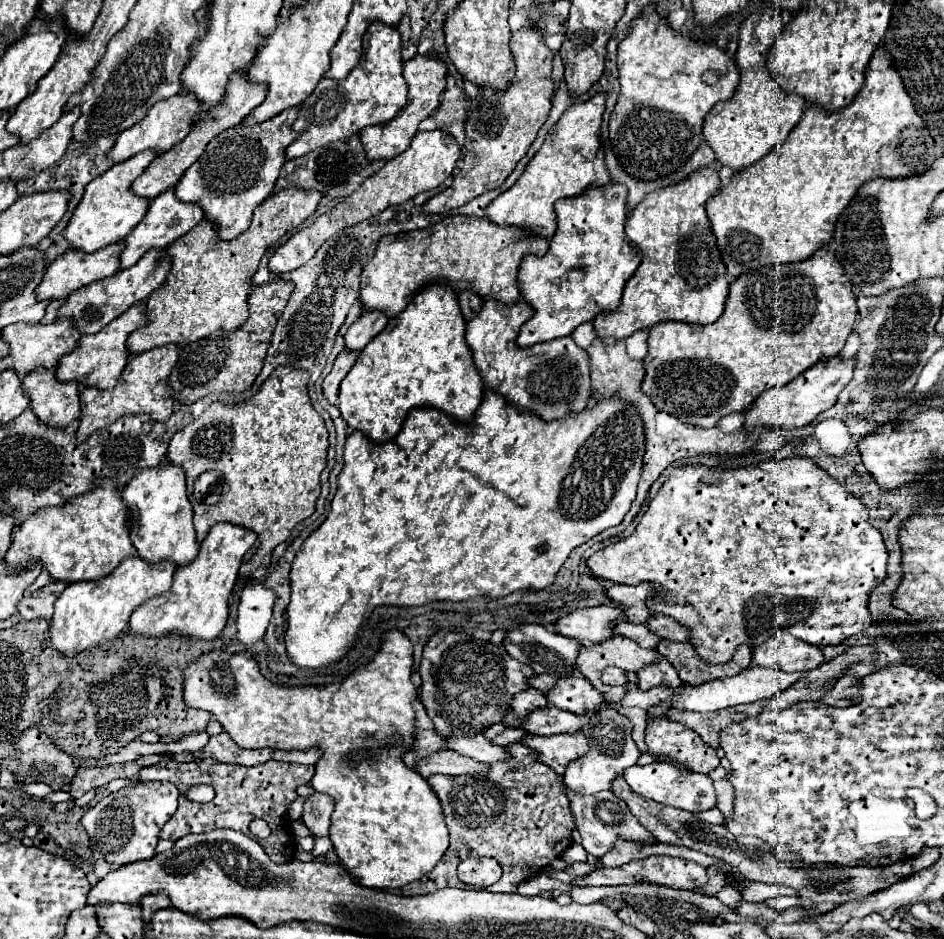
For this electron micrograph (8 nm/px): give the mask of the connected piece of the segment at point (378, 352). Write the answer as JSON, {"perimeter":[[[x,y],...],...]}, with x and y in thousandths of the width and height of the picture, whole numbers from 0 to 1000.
{"perimeter":[[[453,305],[439,315],[439,319],[411,343],[405,356],[400,356],[381,375],[377,388],[360,409],[358,437],[369,454],[383,458],[394,471],[407,473],[424,460],[428,448],[439,435],[464,435],[485,452],[498,452],[513,424],[513,411],[508,398],[500,386],[498,371],[492,362],[492,339],[479,307]]]}

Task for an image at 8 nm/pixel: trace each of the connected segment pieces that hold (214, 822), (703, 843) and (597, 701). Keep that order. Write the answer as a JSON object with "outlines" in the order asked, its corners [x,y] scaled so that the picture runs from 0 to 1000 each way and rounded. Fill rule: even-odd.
{"outlines":[[[[222,807],[210,809],[210,812],[167,812],[163,816],[155,816],[148,820],[148,833],[159,831],[178,831],[184,833],[191,841],[191,856],[184,869],[171,882],[168,891],[186,897],[189,892],[201,888],[201,886],[222,886],[227,882],[248,882],[265,890],[263,878],[267,871],[280,871],[284,880],[288,882],[288,888],[284,892],[284,901],[278,901],[280,907],[286,912],[288,918],[299,920],[303,916],[311,914],[314,897],[311,890],[305,884],[301,865],[305,863],[307,854],[316,848],[314,839],[318,835],[326,835],[333,824],[333,816],[322,814],[305,814],[294,809],[284,809],[273,816],[252,816],[252,814],[235,814],[227,812]],[[208,835],[222,835],[229,843],[229,850],[220,856],[210,856],[197,850],[197,843],[201,837]]],[[[653,829],[648,833],[648,843],[659,850],[667,865],[678,873],[678,878],[697,895],[706,899],[722,899],[733,905],[746,907],[750,912],[761,914],[763,918],[775,922],[786,935],[799,937],[799,939],[816,939],[816,941],[831,941],[841,948],[845,948],[847,956],[860,958],[860,961],[892,961],[903,956],[913,956],[917,952],[930,950],[934,946],[941,946],[953,935],[960,935],[968,931],[964,927],[964,920],[951,918],[941,924],[924,924],[924,922],[890,922],[890,920],[852,920],[852,918],[828,918],[824,916],[816,905],[807,903],[807,895],[799,890],[778,890],[769,880],[756,880],[742,871],[737,871],[733,865],[718,863],[712,858],[697,856],[693,852],[686,852],[682,848],[676,848],[669,843],[669,839],[663,835],[661,829]]],[[[612,720],[591,724],[587,735],[583,735],[578,741],[587,752],[612,763],[631,760],[636,754],[642,752],[640,739],[633,737],[621,722]]]]}

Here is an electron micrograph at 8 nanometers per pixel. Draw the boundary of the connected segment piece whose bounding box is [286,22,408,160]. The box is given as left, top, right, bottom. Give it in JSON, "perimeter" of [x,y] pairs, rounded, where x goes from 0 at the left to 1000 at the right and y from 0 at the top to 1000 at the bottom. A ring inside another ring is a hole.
{"perimeter":[[[396,23],[388,36],[388,53],[373,77],[364,85],[341,83],[333,98],[320,109],[316,126],[309,132],[316,147],[303,158],[303,168],[314,170],[350,151],[379,143],[388,134],[413,130],[430,113],[430,98],[432,92],[426,83],[424,36],[415,28]]]}

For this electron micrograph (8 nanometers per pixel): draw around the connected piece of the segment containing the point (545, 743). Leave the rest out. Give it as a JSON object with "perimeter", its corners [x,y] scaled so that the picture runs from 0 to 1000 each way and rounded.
{"perimeter":[[[612,780],[612,782],[587,782],[587,784],[564,784],[561,788],[555,788],[553,792],[561,794],[572,803],[572,809],[581,814],[591,824],[597,824],[602,814],[617,807],[625,799],[625,788]]]}

